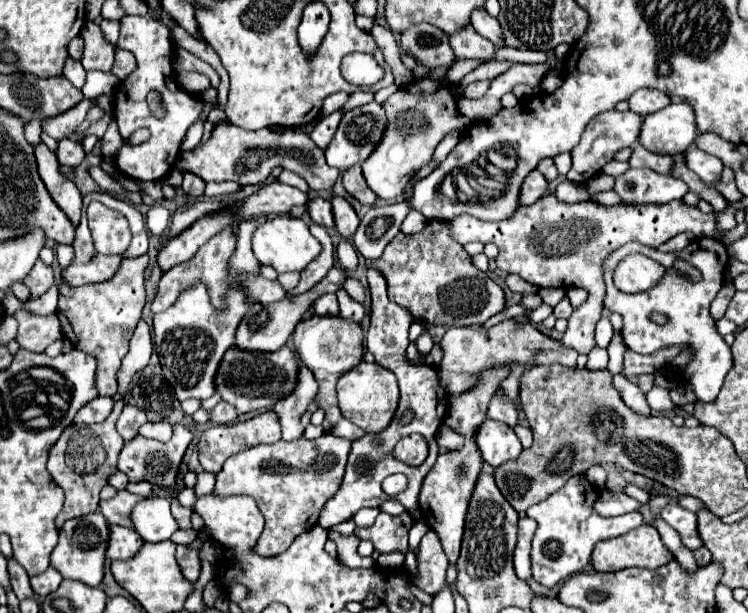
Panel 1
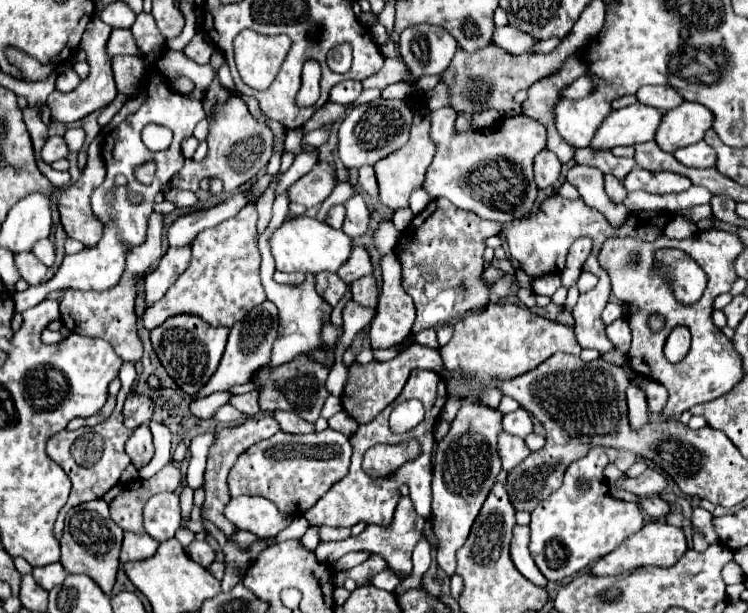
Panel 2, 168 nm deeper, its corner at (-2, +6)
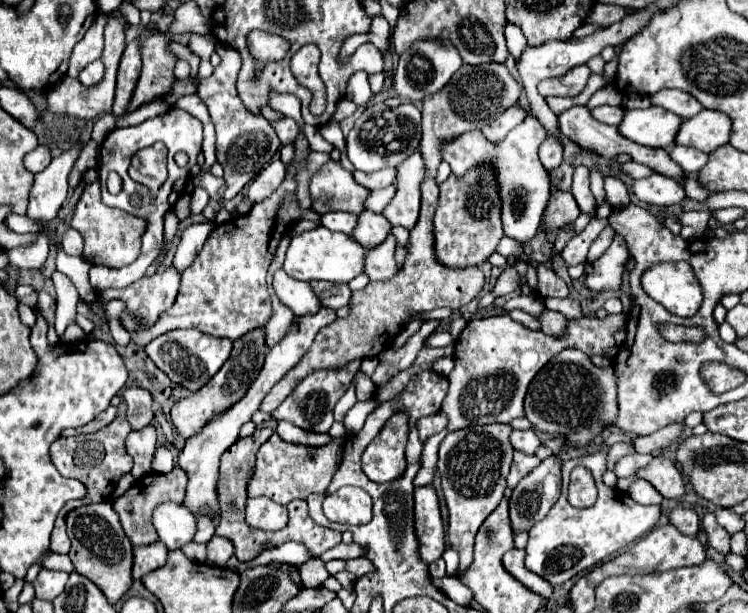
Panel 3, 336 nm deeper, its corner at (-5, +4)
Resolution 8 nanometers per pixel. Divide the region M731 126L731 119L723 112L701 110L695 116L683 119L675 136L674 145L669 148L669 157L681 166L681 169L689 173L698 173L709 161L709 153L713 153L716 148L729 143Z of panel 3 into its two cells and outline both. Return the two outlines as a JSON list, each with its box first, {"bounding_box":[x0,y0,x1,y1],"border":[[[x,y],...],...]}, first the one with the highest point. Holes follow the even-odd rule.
[{"bounding_box":[674,109,731,153],"border":[[[704,109],[691,118],[683,119],[674,145],[713,153],[716,148],[729,143],[731,126],[731,119],[723,112]]]},{"bounding_box":[669,145,709,173],"border":[[[678,145],[669,148],[669,157],[681,166],[681,169],[689,173],[698,173],[709,161],[709,153],[697,150],[697,148]]]}]

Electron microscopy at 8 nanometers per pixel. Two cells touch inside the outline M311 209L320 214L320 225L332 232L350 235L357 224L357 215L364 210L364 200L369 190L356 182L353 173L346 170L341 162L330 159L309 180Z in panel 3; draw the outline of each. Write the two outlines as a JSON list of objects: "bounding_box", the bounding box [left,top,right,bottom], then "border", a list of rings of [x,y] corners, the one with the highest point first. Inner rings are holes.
[{"bounding_box":[309,159,369,215],"border":[[[330,159],[309,180],[311,209],[320,215],[331,211],[345,211],[358,215],[364,210],[364,200],[368,197],[369,190],[356,182],[353,173],[346,170],[341,162]]]},{"bounding_box":[320,211,357,235],"border":[[[331,211],[320,215],[320,225],[325,226],[332,232],[342,232],[350,235],[357,224],[357,215],[345,211]]]}]

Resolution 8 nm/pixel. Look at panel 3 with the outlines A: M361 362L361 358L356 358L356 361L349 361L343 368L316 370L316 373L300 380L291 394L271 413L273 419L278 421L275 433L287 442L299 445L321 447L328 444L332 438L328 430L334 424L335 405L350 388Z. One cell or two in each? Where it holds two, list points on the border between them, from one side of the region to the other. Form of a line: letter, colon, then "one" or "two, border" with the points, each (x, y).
A: two, border (278, 421), (287, 420), (301, 428), (327, 433)

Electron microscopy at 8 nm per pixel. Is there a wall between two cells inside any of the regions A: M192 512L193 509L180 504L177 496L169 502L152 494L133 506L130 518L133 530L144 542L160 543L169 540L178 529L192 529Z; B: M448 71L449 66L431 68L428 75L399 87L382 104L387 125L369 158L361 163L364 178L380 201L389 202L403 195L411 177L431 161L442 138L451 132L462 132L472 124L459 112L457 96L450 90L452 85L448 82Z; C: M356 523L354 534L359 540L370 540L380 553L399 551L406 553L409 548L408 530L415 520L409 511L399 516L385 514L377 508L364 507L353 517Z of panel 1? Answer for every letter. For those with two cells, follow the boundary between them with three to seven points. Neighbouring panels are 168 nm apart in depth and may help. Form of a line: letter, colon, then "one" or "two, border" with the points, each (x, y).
A: two, border (170, 502), (170, 513), (179, 528)
B: one
C: two, border (381, 511), (369, 525), (359, 525), (357, 527)

